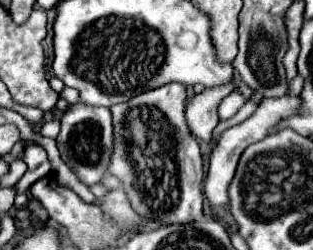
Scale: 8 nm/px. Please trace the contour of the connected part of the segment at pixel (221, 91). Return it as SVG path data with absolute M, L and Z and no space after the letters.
M229 81L223 87L213 87L213 89L207 87L187 103L187 109L185 109L187 123L195 137L199 137L205 143L211 141L211 131L219 123L217 107L221 99L225 99L233 89L235 89L235 81Z

